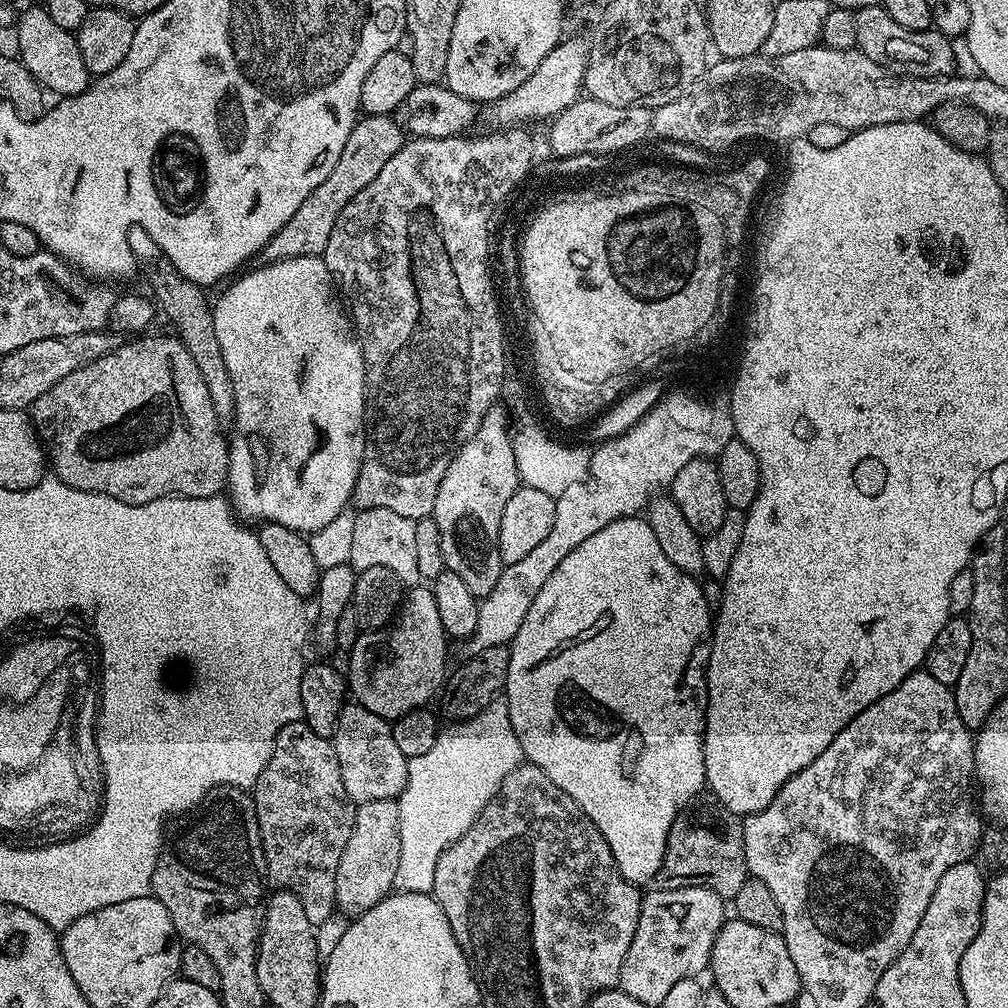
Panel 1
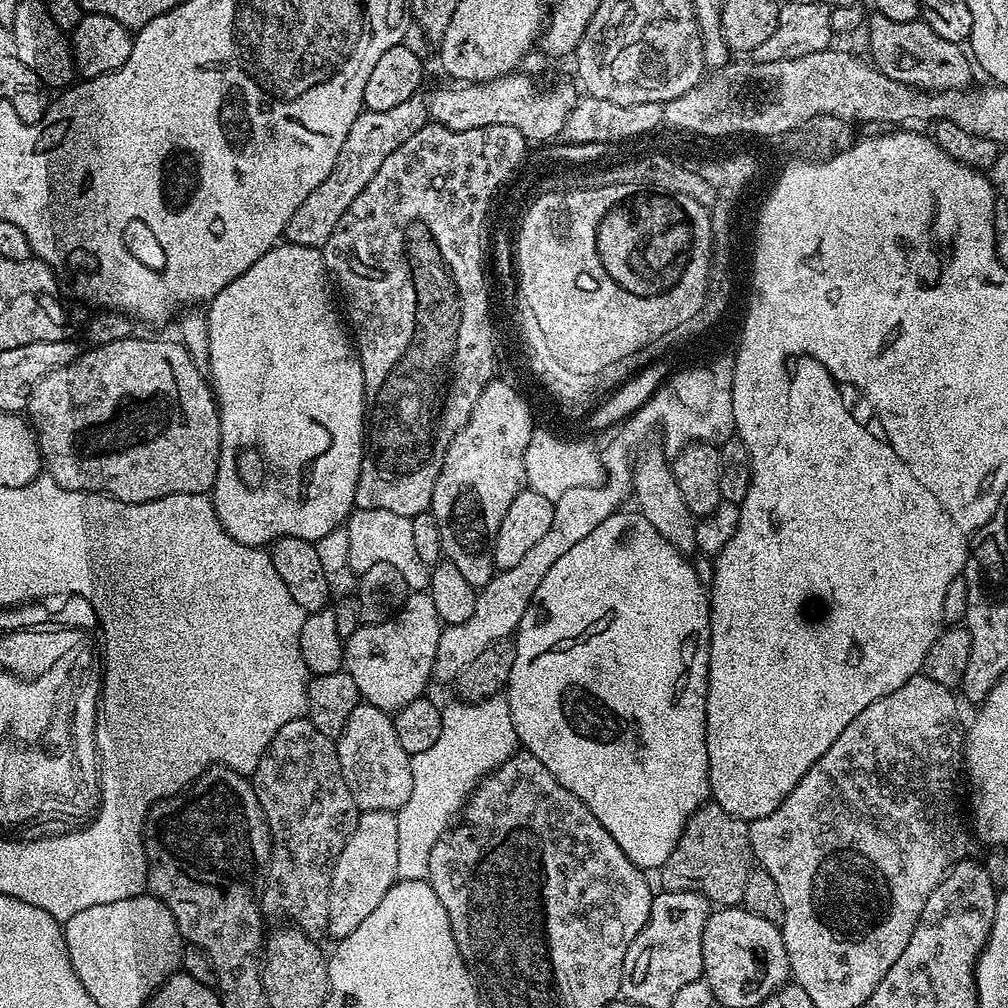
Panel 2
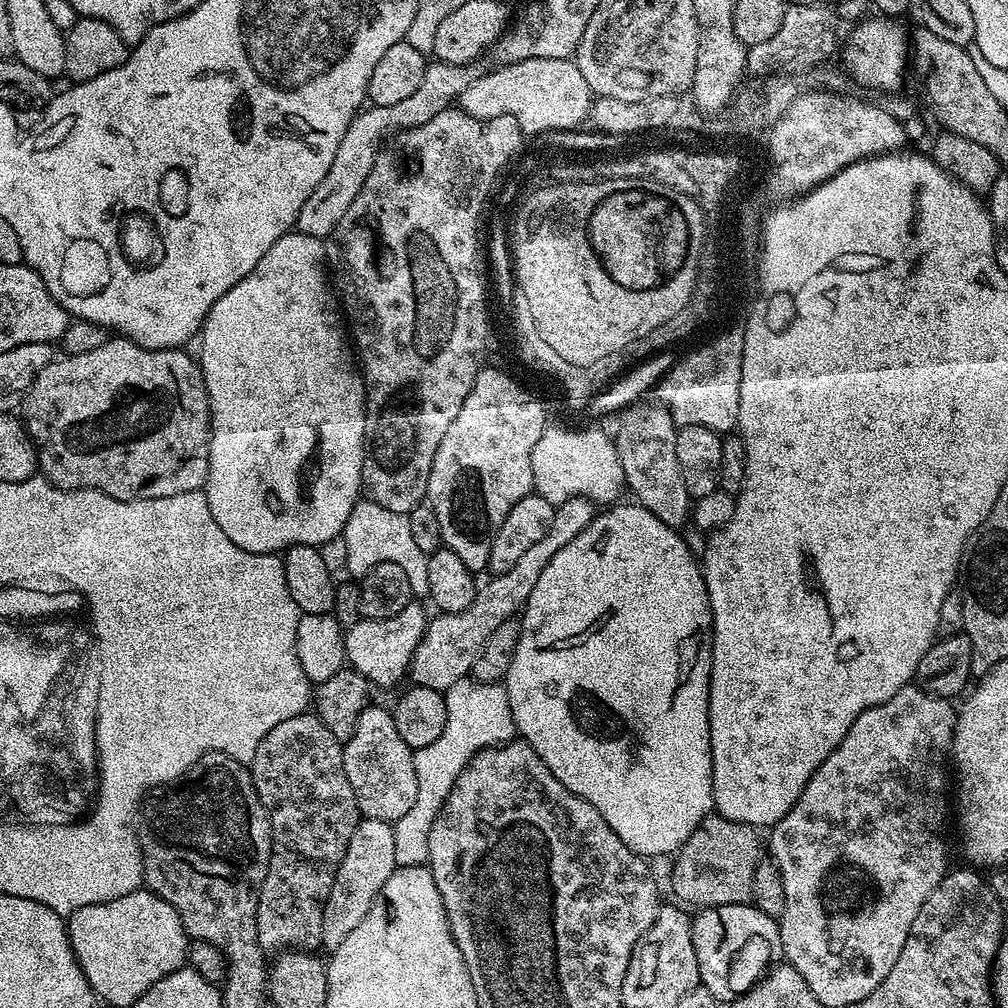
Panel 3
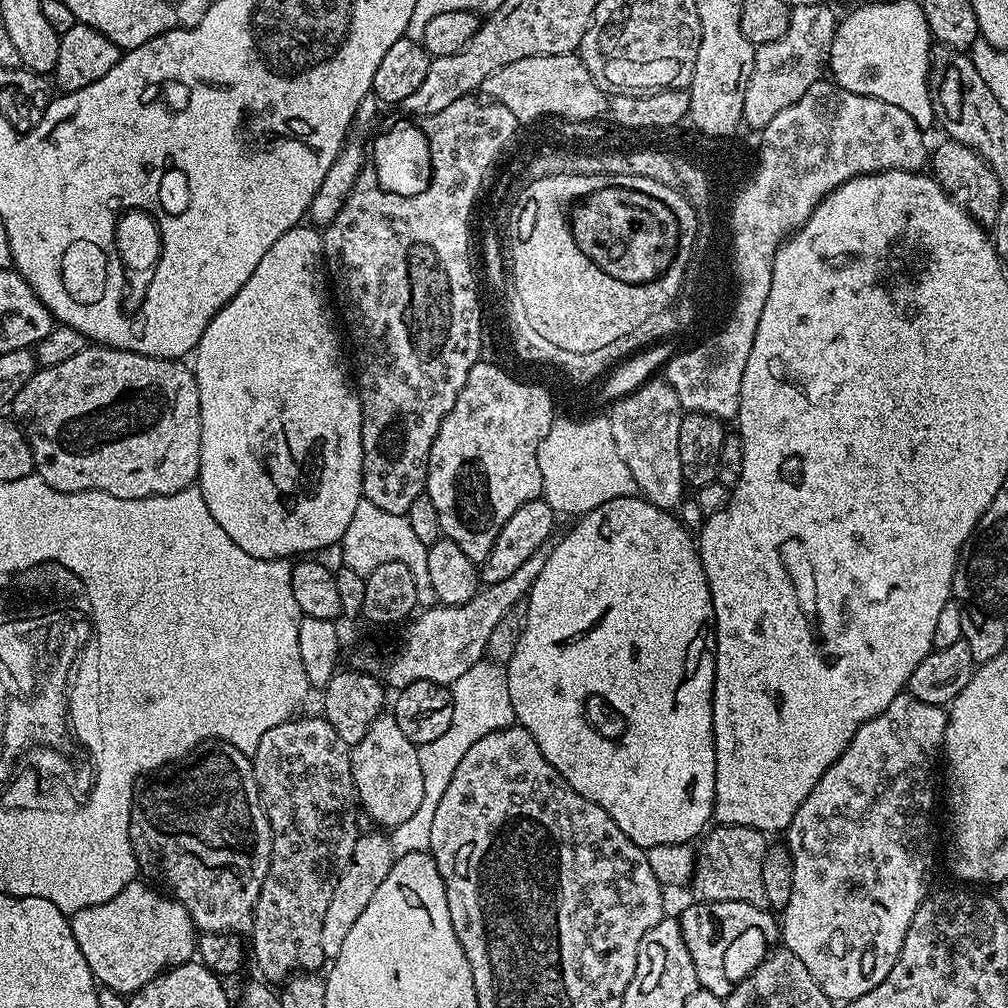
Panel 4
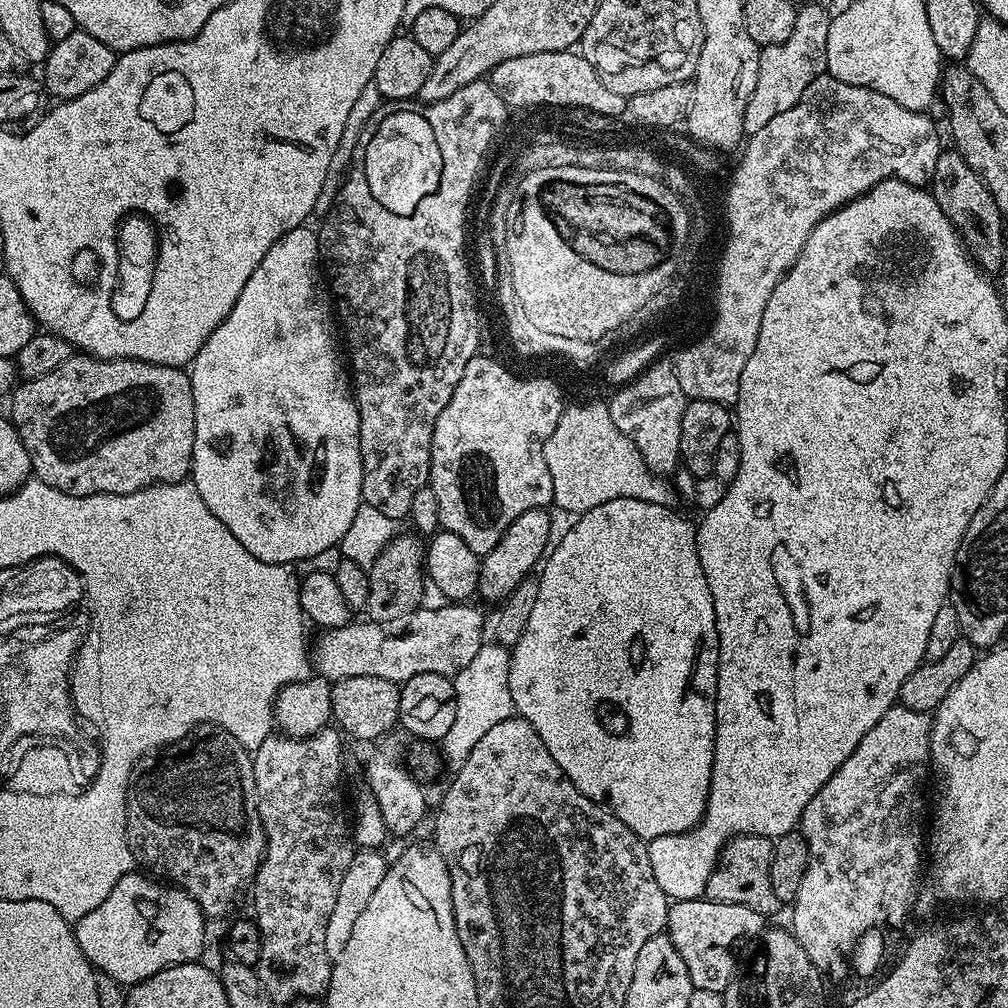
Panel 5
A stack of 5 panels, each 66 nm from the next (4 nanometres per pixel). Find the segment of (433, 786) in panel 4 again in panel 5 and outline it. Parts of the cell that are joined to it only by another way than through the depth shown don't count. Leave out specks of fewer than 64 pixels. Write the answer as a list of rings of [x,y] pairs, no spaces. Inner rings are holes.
[[[485,642],[481,644],[478,654],[474,654],[473,660],[456,673],[456,717],[442,741],[443,759],[448,759],[453,769],[460,768],[462,762],[466,762],[470,750],[474,750],[474,742],[478,742],[482,734],[488,733],[493,726],[498,726],[498,722],[506,722],[514,715],[510,698],[511,661],[511,651],[504,645]]]

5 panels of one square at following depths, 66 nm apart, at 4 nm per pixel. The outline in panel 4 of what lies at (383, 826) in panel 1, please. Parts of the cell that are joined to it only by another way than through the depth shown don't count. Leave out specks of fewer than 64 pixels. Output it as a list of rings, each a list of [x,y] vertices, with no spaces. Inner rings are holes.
[[[372,830],[357,835],[354,842],[354,854],[350,854],[350,862],[346,870],[338,878],[338,886],[334,886],[334,895],[330,897],[330,906],[326,910],[326,919],[322,922],[322,954],[326,958],[335,958],[338,950],[342,950],[342,941],[346,939],[346,934],[350,934],[354,922],[358,922],[362,910],[366,910],[370,898],[374,898],[374,890],[382,886],[386,874],[390,874],[392,869],[392,847],[388,841],[388,836],[383,831]]]

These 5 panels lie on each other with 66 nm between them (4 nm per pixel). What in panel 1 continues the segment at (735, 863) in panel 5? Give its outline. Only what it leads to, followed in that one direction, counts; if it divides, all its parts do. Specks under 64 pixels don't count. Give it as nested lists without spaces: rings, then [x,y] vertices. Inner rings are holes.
[[[697,803],[674,818],[658,880],[666,888],[705,888],[731,898],[750,879],[744,849],[744,826],[741,817],[726,810],[723,804],[711,803]]]

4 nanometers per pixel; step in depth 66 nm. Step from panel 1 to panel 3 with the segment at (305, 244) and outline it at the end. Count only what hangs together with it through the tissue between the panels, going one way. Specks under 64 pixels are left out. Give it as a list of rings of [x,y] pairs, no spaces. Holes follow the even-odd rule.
[[[432,62],[425,67],[422,82],[418,85],[418,90],[410,94],[410,98],[394,106],[372,104],[357,112],[342,134],[342,142],[338,142],[338,151],[334,154],[334,162],[330,162],[330,170],[326,170],[326,178],[322,178],[322,182],[314,186],[314,194],[310,194],[310,198],[306,198],[306,203],[302,205],[302,210],[298,210],[295,231],[307,236],[331,237],[338,222],[342,222],[342,214],[350,210],[350,202],[358,198],[358,190],[362,190],[376,161],[376,154],[381,151],[385,141],[393,134],[413,127],[414,122],[429,120],[439,112],[453,107],[462,90],[466,90],[466,86],[470,86],[470,82],[477,80],[480,75],[481,69],[476,66]]]

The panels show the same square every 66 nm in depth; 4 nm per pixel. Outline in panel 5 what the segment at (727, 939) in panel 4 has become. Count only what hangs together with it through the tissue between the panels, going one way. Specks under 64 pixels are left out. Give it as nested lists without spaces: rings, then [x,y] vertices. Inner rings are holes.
[[[701,898],[678,900],[669,907],[666,934],[672,940],[674,950],[682,954],[686,970],[690,970],[692,987],[722,994],[728,989],[728,983],[737,971],[736,947],[739,946],[740,939],[743,936],[759,937],[765,927],[765,917],[746,906]]]

